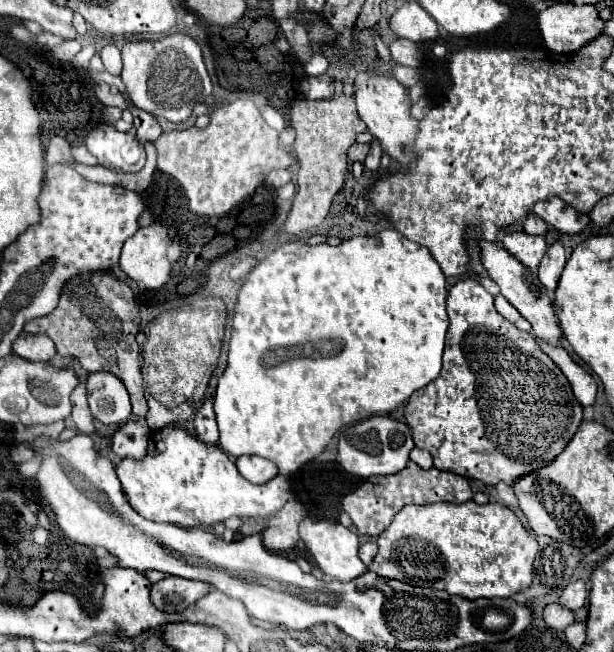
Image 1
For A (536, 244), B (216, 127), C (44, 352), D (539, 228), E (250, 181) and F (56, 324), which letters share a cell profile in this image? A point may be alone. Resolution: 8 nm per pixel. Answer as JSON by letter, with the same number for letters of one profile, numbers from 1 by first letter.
{"A":1,"B":2,"C":3,"D":4,"E":2,"F":5}

